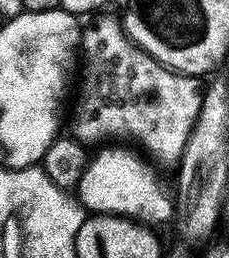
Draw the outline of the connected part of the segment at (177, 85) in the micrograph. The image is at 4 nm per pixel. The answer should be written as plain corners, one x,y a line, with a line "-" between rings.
116,16
101,17
90,29
88,26
82,32
79,53
83,58
79,65
81,90
77,93
77,106
73,109
72,136
86,147
97,147
110,139
135,137
161,160
176,162
185,149
201,110
203,89
198,78
188,77
185,73
177,73
166,65
160,65
127,36

